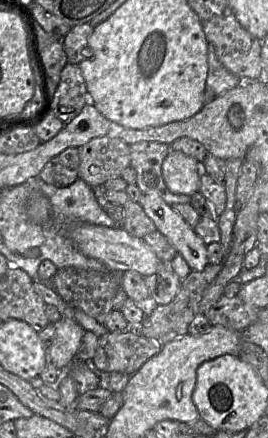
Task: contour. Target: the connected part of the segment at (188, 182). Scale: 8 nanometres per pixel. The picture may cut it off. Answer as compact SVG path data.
M170 151L162 163L164 182L175 194L199 192L201 174L201 163L180 151Z

